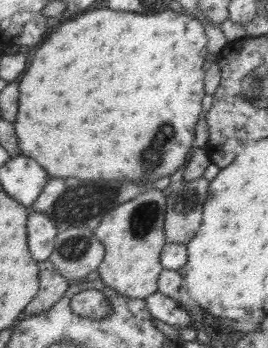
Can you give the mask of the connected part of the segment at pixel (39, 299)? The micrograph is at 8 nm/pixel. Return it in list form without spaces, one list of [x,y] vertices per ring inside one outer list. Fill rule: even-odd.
[[[47,259],[39,263],[40,287],[37,295],[27,305],[27,309],[21,313],[21,319],[32,315],[39,315],[47,311],[54,303],[57,303],[65,291],[67,291],[69,280],[65,279],[56,267]]]

